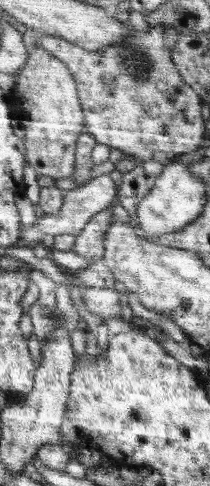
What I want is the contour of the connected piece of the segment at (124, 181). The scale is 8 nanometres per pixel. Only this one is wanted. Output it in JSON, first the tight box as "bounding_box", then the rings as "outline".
{"bounding_box":[118,160,165,215],"outline":[[[155,160],[138,162],[136,167],[124,173],[120,182],[118,204],[124,205],[133,215],[141,202],[152,192],[164,172],[165,163]]]}

